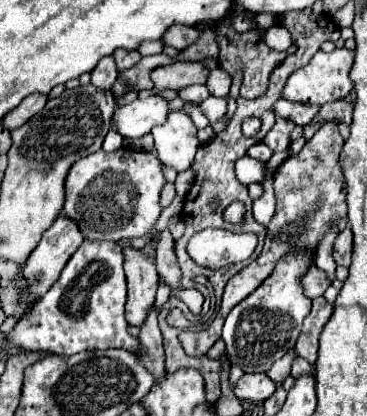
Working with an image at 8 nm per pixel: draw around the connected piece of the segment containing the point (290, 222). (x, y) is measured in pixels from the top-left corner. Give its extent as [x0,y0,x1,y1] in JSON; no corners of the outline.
[179,123,347,355]

